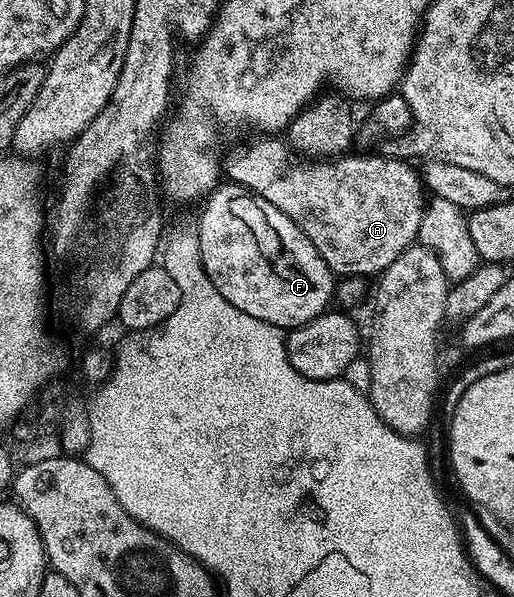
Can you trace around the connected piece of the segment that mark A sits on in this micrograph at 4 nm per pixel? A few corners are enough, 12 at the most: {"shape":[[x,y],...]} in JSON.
{"shape":[[261,134],[224,175],[338,277],[413,247],[427,192],[388,154],[310,162]]}

